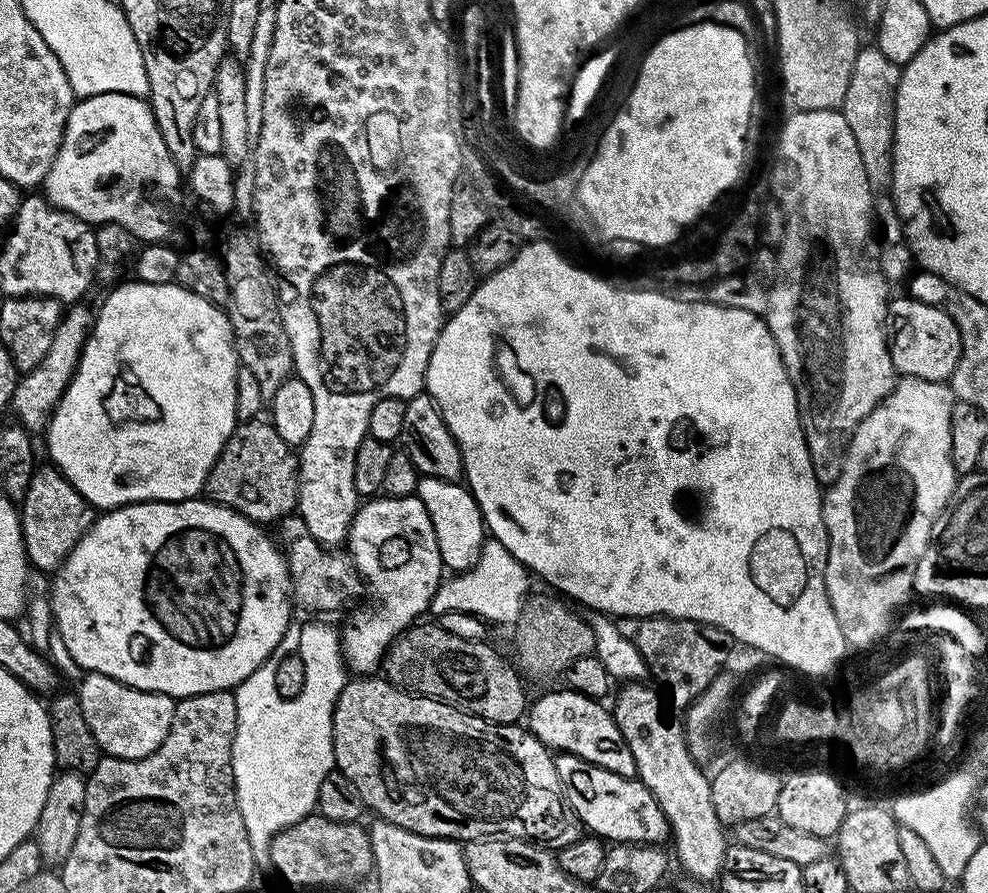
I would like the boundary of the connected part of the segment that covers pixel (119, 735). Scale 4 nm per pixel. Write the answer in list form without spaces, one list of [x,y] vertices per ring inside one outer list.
[[[89,672],[83,678],[85,680],[78,687],[82,715],[104,756],[141,760],[162,746],[176,717],[177,701],[173,697],[157,692],[143,692],[114,678],[99,676],[96,672]]]

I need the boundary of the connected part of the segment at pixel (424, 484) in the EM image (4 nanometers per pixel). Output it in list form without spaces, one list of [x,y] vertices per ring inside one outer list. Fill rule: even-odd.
[[[420,476],[415,496],[426,506],[434,534],[438,538],[438,550],[445,569],[459,574],[473,568],[478,562],[480,551],[486,539],[484,515],[480,513],[478,502],[463,483],[443,480],[433,476]]]

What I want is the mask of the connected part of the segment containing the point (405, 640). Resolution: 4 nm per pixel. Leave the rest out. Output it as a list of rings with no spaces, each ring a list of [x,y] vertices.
[[[417,623],[401,632],[393,640],[382,661],[382,672],[396,688],[405,692],[414,692],[418,696],[432,696],[436,700],[445,700],[456,708],[462,709],[469,717],[475,718],[484,706],[490,706],[490,686],[484,672],[484,645],[482,645],[482,662],[474,668],[474,674],[464,670],[464,643],[466,638],[457,638],[440,628],[439,623]]]

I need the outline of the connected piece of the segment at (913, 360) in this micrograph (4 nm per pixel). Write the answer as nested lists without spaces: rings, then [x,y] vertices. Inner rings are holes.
[[[896,297],[889,303],[889,323],[897,324],[889,341],[892,365],[903,376],[927,381],[949,381],[961,357],[961,332],[952,316],[941,308],[925,303],[919,297]]]

